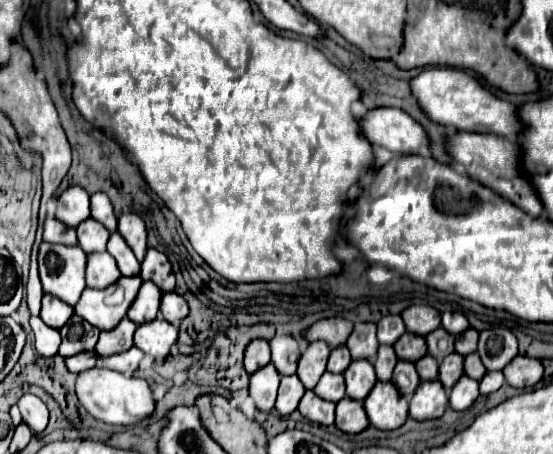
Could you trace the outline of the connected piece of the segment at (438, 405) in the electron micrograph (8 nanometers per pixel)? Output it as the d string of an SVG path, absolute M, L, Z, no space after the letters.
M438 379L422 381L418 385L418 391L414 391L410 399L410 417L418 421L438 419L442 417L446 405L448 405L448 395L442 383L438 383Z

